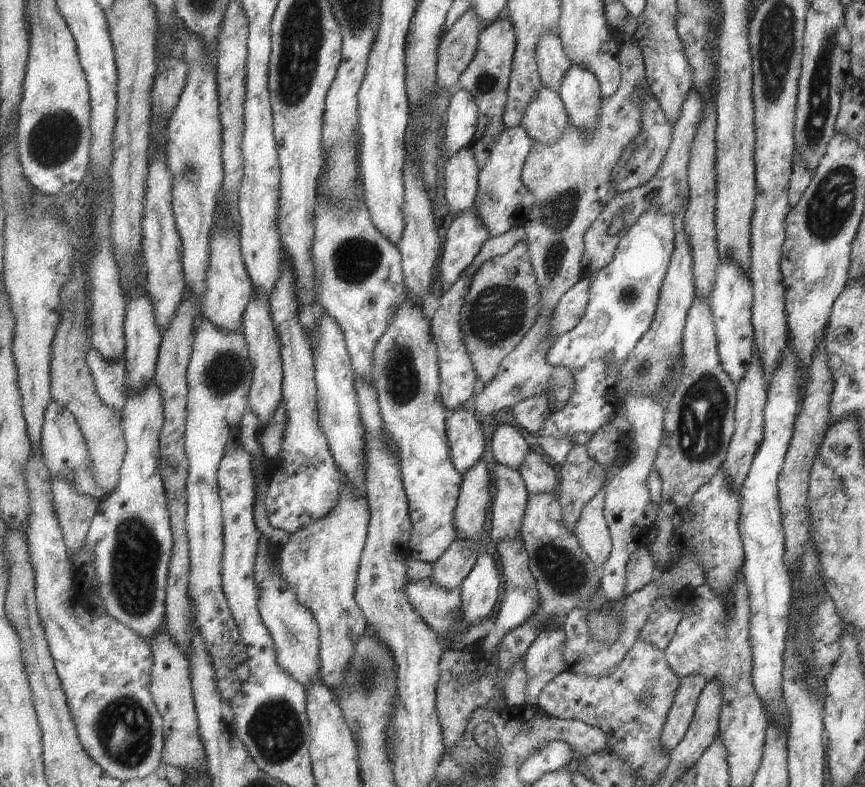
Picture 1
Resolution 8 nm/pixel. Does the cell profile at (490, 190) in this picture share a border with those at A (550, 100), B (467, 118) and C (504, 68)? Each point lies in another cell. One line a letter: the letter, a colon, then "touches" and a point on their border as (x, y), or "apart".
A: touches (529, 133)
B: apart
C: touches (493, 147)

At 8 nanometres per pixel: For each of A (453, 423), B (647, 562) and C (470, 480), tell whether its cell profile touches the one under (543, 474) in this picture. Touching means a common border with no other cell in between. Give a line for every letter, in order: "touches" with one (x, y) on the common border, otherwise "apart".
A: apart
B: apart
C: apart

